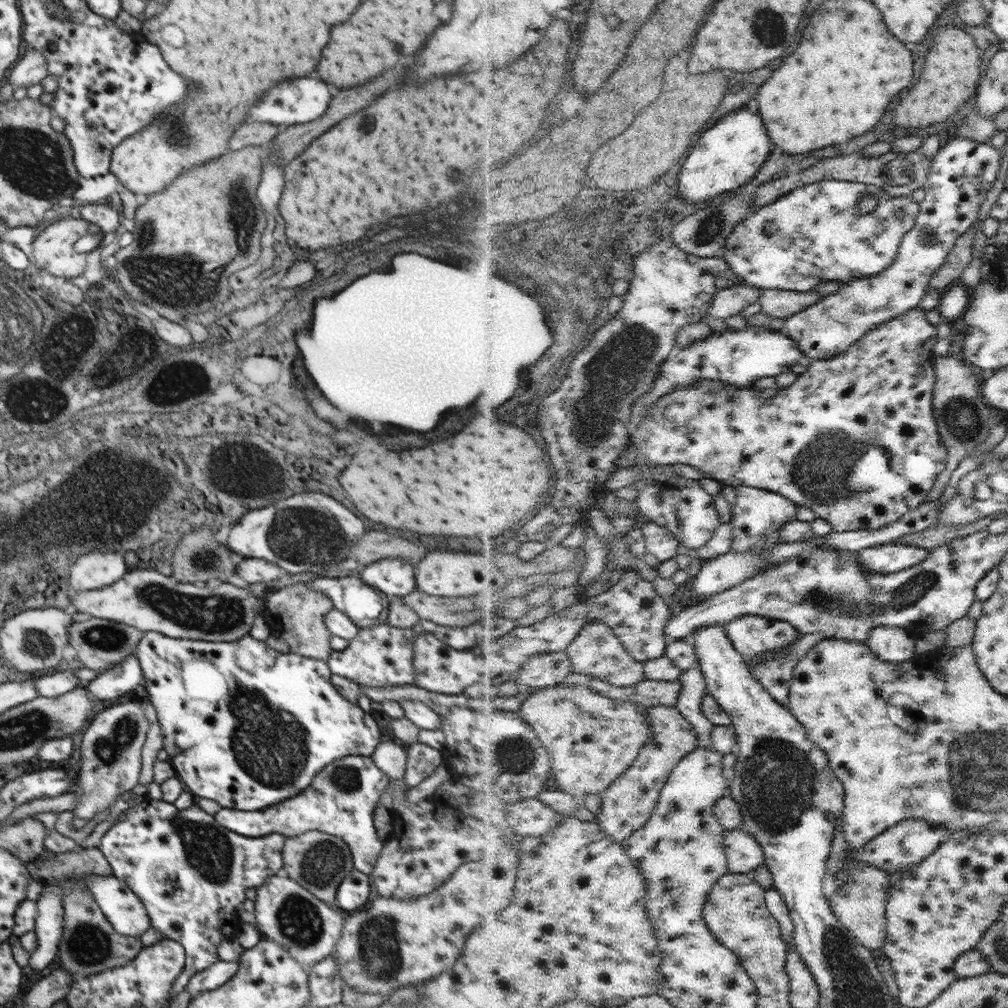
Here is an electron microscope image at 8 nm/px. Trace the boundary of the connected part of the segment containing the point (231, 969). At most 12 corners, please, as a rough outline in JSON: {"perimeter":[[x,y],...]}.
{"perimeter":[[218,961],[194,974],[186,991],[198,993],[222,986],[238,962]]}

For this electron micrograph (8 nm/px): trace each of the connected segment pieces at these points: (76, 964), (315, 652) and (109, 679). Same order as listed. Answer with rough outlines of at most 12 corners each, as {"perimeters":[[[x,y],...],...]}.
{"perimeters":[[[82,883],[62,885],[60,968],[76,980],[143,949],[112,929]],[[302,584],[271,590],[274,626],[289,652],[322,660],[333,652],[325,617],[333,602]],[[138,660],[122,663],[94,678],[85,688],[102,705],[143,683]]]}

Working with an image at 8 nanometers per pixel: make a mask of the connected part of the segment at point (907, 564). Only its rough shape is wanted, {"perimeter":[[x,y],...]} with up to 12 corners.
{"perimeter":[[892,542],[858,554],[870,572],[894,574],[923,563],[927,548]]}

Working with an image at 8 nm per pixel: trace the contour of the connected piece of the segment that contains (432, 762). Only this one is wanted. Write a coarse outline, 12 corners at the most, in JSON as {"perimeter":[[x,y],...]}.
{"perimeter":[[420,742],[406,749],[404,780],[411,789],[440,763],[441,751]]}

